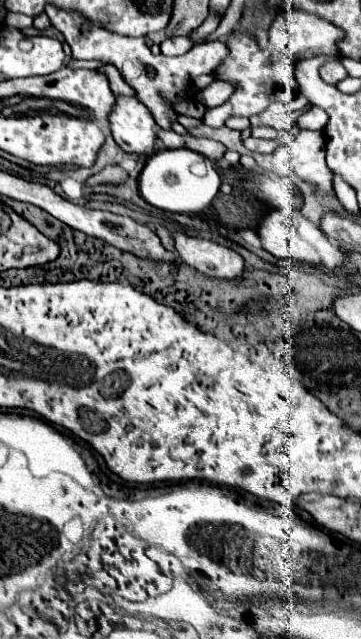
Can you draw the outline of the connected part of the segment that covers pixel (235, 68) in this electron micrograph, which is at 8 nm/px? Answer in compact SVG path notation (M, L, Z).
M238 35L234 39L228 41L228 49L230 49L230 55L228 59L224 61L224 65L214 73L216 79L228 79L228 81L234 81L238 83L238 89L234 91L234 95L222 103L220 107L212 107L212 109L206 109L204 113L204 123L210 125L210 127L224 127L224 121L228 117L252 117L252 115L258 115L269 106L271 98L277 97L277 105L290 104L296 97L298 84L294 79L294 61L290 57L274 57L274 61L270 59L270 55L258 47L256 39L250 37L250 35Z

